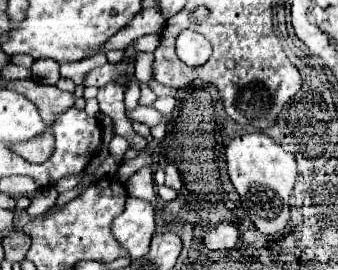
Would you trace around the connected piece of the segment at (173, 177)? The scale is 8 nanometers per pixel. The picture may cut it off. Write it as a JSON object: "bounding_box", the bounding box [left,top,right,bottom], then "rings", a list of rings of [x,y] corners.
{"bounding_box":[166,164,182,190],"rings":[[[168,164],[166,166],[166,186],[174,188],[174,190],[180,190],[180,186],[182,186],[180,174],[178,174],[178,170],[176,170],[174,164]]]}

